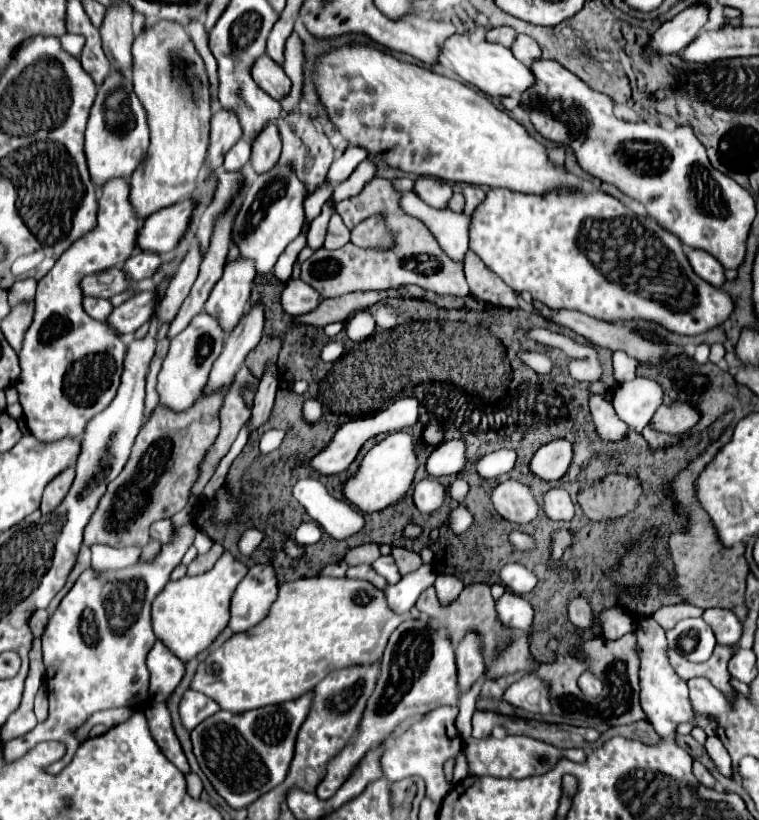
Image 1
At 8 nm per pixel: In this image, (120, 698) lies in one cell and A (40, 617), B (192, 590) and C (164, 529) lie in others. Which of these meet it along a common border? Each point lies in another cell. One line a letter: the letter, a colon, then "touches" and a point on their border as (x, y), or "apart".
A: touches (45, 627)
B: touches (150, 611)
C: touches (171, 538)

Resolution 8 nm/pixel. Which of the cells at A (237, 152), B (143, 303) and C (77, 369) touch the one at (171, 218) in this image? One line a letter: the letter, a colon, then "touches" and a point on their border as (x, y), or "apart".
A: apart
B: apart
C: touches (137, 234)

